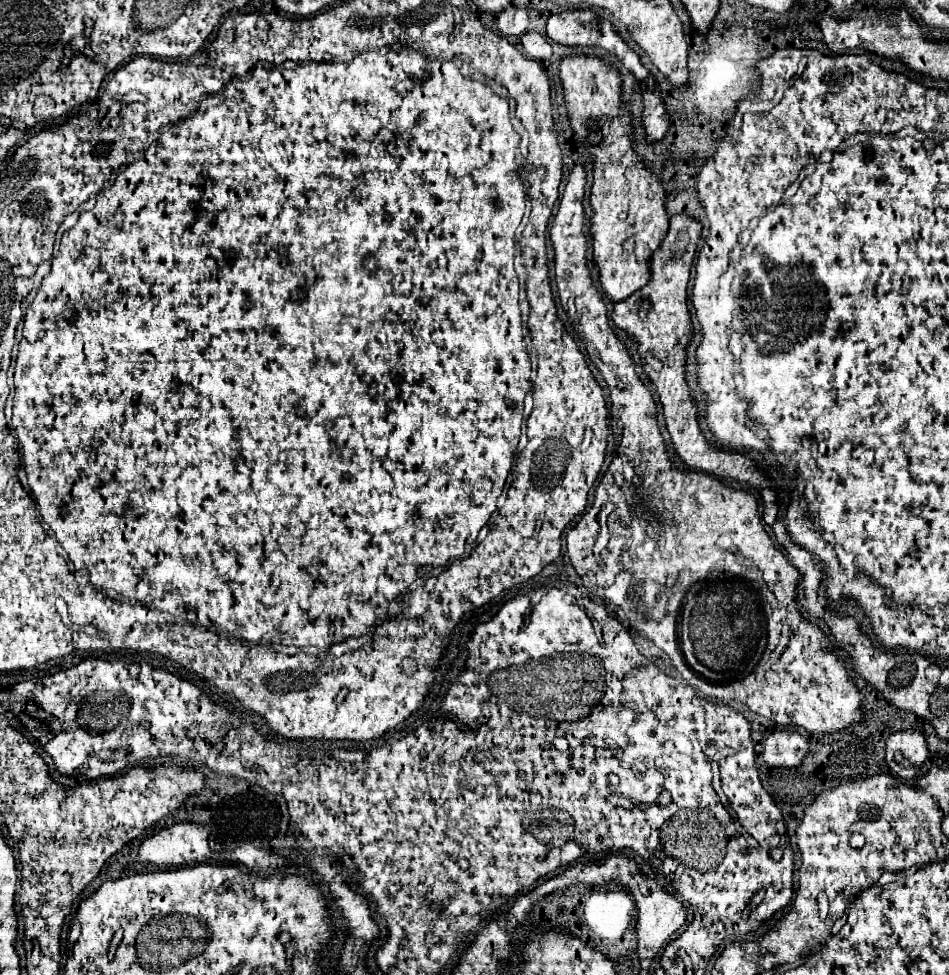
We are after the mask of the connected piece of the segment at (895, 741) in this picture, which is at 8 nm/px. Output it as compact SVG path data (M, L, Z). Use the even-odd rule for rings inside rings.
M900 730L886 740L886 762L894 774L904 780L916 778L918 768L928 760L926 734L920 730Z

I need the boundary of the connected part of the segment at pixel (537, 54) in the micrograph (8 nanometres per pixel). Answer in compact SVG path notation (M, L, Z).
M524 32L520 42L524 46L524 54L532 60L546 60L552 54L552 44L548 44L548 40L538 32Z

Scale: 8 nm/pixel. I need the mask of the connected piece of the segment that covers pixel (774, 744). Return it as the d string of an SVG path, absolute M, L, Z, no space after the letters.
M786 730L768 736L766 750L762 756L770 766L792 768L802 762L806 752L808 752L808 740L794 730Z

